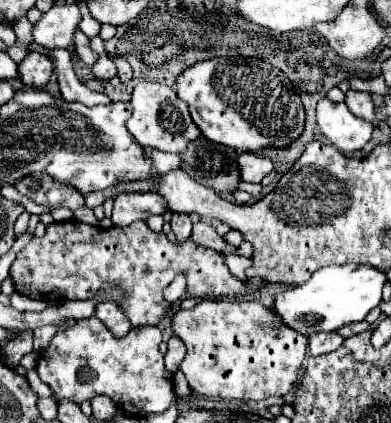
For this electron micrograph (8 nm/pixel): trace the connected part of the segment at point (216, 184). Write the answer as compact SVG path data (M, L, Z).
M198 138L190 142L182 154L184 170L200 184L218 194L232 194L240 184L240 170L236 168L238 150Z

